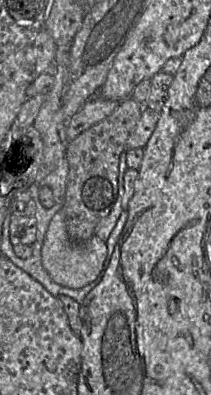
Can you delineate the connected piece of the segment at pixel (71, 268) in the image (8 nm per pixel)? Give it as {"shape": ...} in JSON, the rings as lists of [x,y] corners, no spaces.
{"shape":[[[63,210],[50,220],[41,256],[44,269],[55,283],[70,289],[80,289],[96,282],[105,268],[108,255],[106,242],[96,236],[82,243],[72,241],[67,232]]]}

